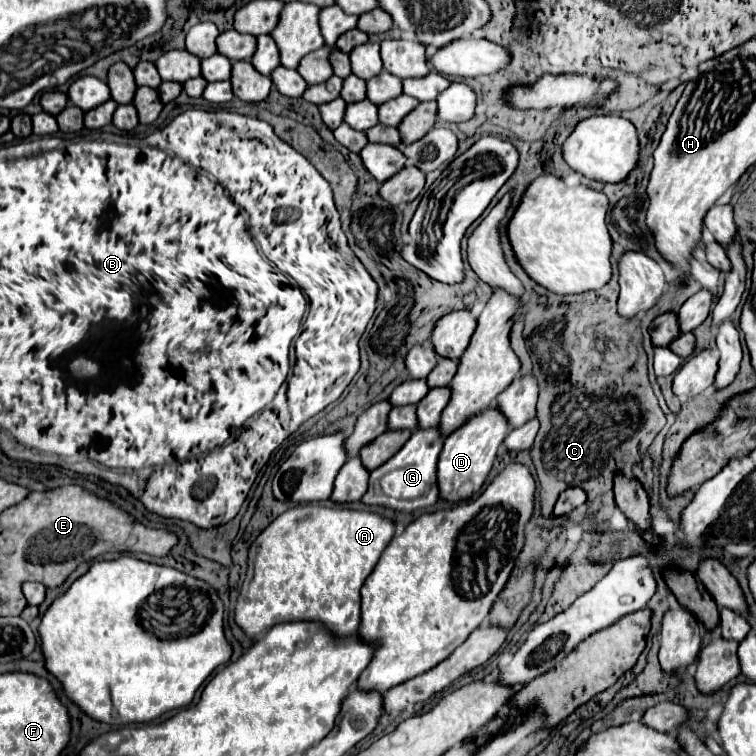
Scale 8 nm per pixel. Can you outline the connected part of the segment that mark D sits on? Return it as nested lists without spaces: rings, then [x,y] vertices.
[[[488,408],[474,418],[468,420],[462,428],[452,432],[444,440],[444,448],[438,456],[438,466],[436,466],[436,478],[440,484],[440,500],[446,502],[460,502],[460,500],[470,500],[486,482],[492,464],[496,460],[496,452],[502,444],[502,440],[508,436],[510,426],[504,416],[496,408]]]

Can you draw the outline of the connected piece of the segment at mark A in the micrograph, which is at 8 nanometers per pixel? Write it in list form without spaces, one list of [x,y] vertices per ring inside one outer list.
[[[294,506],[280,514],[250,546],[248,570],[238,594],[234,620],[244,634],[256,640],[282,622],[320,622],[336,636],[352,636],[360,624],[360,588],[378,564],[394,536],[394,522],[374,512],[356,512],[320,506]]]

